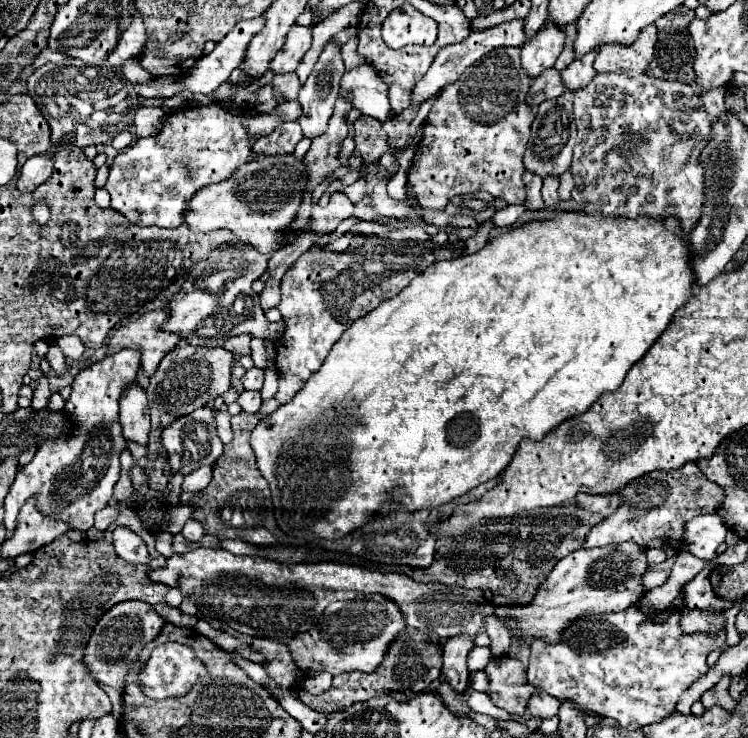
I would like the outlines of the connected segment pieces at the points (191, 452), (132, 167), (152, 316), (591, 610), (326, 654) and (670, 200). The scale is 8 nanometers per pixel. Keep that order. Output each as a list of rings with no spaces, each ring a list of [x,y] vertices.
[[[199,408],[197,412],[191,412],[189,416],[183,416],[181,420],[173,422],[173,426],[165,428],[163,434],[163,446],[169,452],[169,468],[171,474],[191,474],[201,466],[215,464],[217,456],[223,452],[223,444],[217,438],[215,424],[213,424],[213,410],[211,408]]]
[[[221,104],[209,106],[189,106],[181,112],[169,114],[163,122],[159,134],[149,138],[139,138],[133,146],[121,150],[109,170],[109,180],[105,188],[111,194],[111,208],[129,218],[135,226],[161,226],[161,228],[177,228],[183,224],[183,210],[191,196],[207,184],[225,180],[237,166],[255,160],[251,146],[255,138],[251,138],[243,126],[245,116],[235,116]]]
[[[161,310],[147,312],[141,318],[127,322],[119,328],[115,328],[113,336],[107,340],[107,352],[105,356],[111,356],[123,348],[133,348],[141,352],[141,368],[145,376],[153,376],[161,358],[177,346],[181,340],[179,336],[173,336],[171,332],[161,332],[157,324],[161,324],[165,316],[161,316]]]
[[[611,544],[611,546],[601,546],[601,548],[581,548],[577,552],[571,552],[563,560],[557,562],[557,566],[551,570],[547,580],[539,586],[535,598],[525,604],[525,606],[497,606],[495,614],[497,618],[509,626],[509,630],[525,642],[527,638],[531,640],[543,640],[547,644],[557,644],[561,642],[563,632],[579,618],[587,618],[591,614],[605,614],[605,612],[621,612],[627,610],[629,606],[637,604],[641,596],[645,594],[643,588],[643,576],[649,570],[645,550],[639,548],[637,544]]]
[[[377,594],[359,596],[349,602],[329,604],[317,622],[307,632],[297,634],[287,648],[291,650],[293,662],[309,674],[329,672],[337,676],[355,670],[373,672],[381,664],[385,648],[389,648],[389,640],[393,640],[401,628],[405,628],[405,620],[401,612],[397,612],[397,604]]]
[[[627,72],[621,74],[597,74],[593,78],[593,84],[589,84],[589,88],[583,88],[581,92],[577,92],[577,96],[573,96],[573,104],[575,104],[575,126],[577,126],[577,144],[573,148],[573,164],[571,164],[571,174],[575,180],[575,188],[571,192],[573,200],[579,204],[579,210],[585,214],[603,214],[603,216],[623,216],[623,218],[637,218],[637,216],[651,216],[655,220],[665,220],[669,216],[679,220],[679,226],[683,230],[683,234],[691,234],[691,230],[697,226],[697,222],[701,220],[703,214],[703,204],[705,204],[705,172],[701,166],[701,152],[705,148],[705,144],[711,140],[711,116],[705,112],[703,102],[697,94],[697,90],[693,90],[693,86],[683,84],[683,82],[667,82],[667,80],[659,80],[659,78],[651,78],[647,74],[637,74],[637,76],[629,76]]]

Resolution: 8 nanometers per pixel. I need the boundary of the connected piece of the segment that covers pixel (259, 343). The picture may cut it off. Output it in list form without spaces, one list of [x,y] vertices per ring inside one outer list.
[[[251,336],[251,358],[253,358],[253,362],[255,362],[255,366],[257,366],[257,368],[265,370],[265,366],[267,366],[267,352],[265,352],[265,344],[263,344],[263,340],[253,338],[253,336]]]

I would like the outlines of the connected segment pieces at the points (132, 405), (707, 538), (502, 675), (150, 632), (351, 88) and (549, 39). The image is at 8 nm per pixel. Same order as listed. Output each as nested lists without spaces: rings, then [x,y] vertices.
[[[131,384],[131,388],[125,390],[125,396],[121,396],[119,404],[121,404],[123,436],[131,442],[147,446],[149,442],[149,406],[145,400],[143,388],[139,388],[137,384]]]
[[[717,514],[697,516],[685,524],[679,550],[691,552],[693,556],[705,562],[713,562],[717,558],[717,546],[725,540],[727,532],[729,528],[725,528],[721,516]]]
[[[497,658],[491,660],[483,672],[489,678],[487,694],[491,696],[497,708],[507,710],[511,716],[523,716],[529,696],[537,690],[525,680],[523,664],[515,658]]]
[[[141,600],[115,604],[115,608],[101,616],[85,648],[85,664],[89,666],[93,678],[121,690],[121,680],[125,680],[125,672],[135,664],[137,654],[143,650],[143,646],[159,636],[163,624],[165,622],[161,620],[161,616]]]
[[[363,64],[345,70],[341,78],[341,96],[353,104],[361,114],[371,116],[379,122],[387,120],[389,96],[383,80],[373,72],[371,66]]]
[[[547,22],[533,40],[521,48],[521,66],[529,78],[541,76],[547,68],[553,68],[565,46],[565,34],[553,22]]]

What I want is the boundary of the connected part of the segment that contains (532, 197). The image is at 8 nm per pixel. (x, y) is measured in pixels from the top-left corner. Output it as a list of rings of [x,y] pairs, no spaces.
[[[525,172],[525,184],[527,184],[527,202],[525,208],[527,210],[541,210],[543,208],[543,200],[541,200],[541,186],[543,180],[531,172]]]

